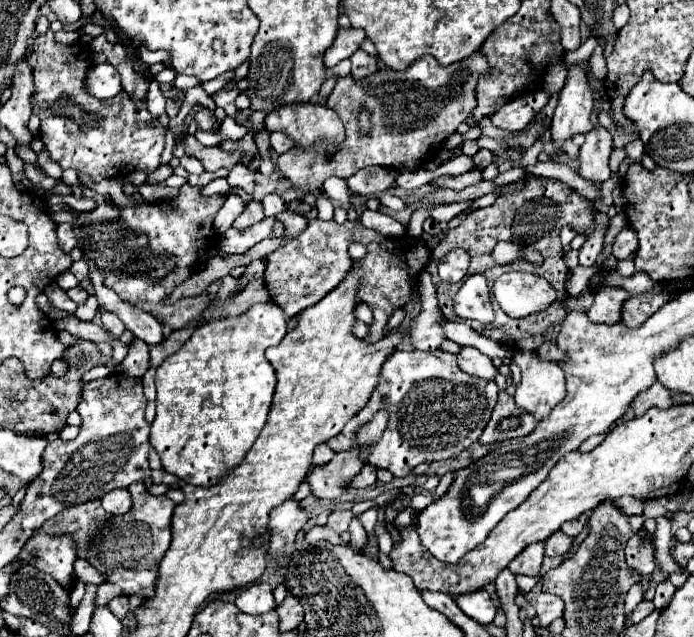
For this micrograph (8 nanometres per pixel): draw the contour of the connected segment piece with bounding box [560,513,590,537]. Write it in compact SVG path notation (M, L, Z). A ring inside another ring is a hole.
M584 513L584 515L580 515L580 517L576 517L576 519L572 519L572 521L568 521L568 523L562 523L562 527L560 527L560 531L564 531L566 535L570 535L570 537L576 537L582 529L584 529L584 525L586 525L586 521L590 519L590 515L588 513Z

